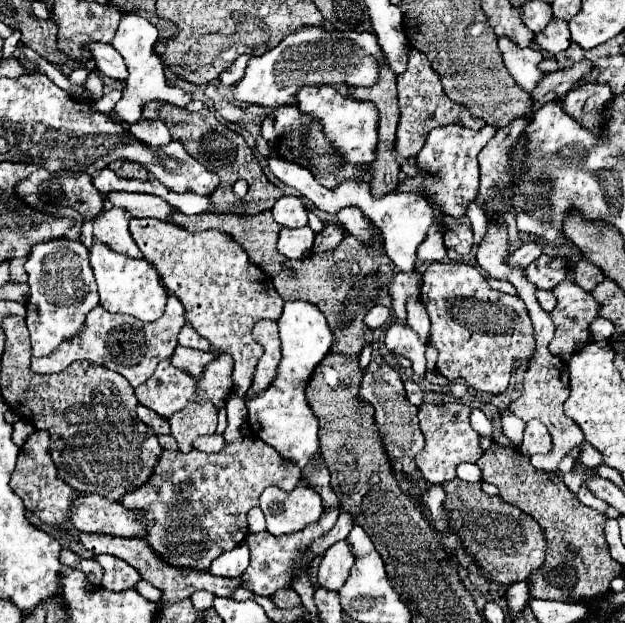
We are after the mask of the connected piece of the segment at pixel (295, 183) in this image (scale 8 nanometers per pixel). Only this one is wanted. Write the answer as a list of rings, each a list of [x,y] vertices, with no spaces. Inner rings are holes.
[[[271,157],[269,160],[269,170],[271,174],[283,182],[285,186],[301,192],[301,196],[305,196],[307,200],[317,202],[317,208],[324,210],[330,214],[337,214],[341,208],[353,206],[359,208],[363,212],[363,216],[377,228],[381,230],[383,236],[383,248],[385,254],[393,260],[393,264],[397,266],[397,270],[409,273],[414,272],[415,254],[417,254],[417,246],[423,242],[423,238],[427,236],[427,230],[433,222],[433,208],[429,206],[429,202],[417,194],[387,194],[383,198],[373,198],[369,184],[367,182],[343,182],[337,190],[327,190],[323,186],[319,186],[319,182],[315,182],[313,174],[309,170],[303,170],[301,166],[291,166],[289,162],[279,157]]]

